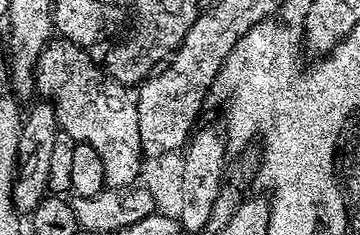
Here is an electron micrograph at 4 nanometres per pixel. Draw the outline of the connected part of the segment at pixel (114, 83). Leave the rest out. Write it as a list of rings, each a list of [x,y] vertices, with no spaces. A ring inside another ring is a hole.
[[[53,38],[36,62],[35,90],[44,94],[41,96],[50,97],[62,131],[70,133],[74,142],[88,143],[94,149],[98,149],[98,157],[102,157],[105,184],[112,189],[127,189],[139,180],[142,160],[145,158],[138,129],[136,97],[125,84],[109,77],[103,66],[97,60],[95,63],[88,55],[91,54],[85,48],[68,39]]]

